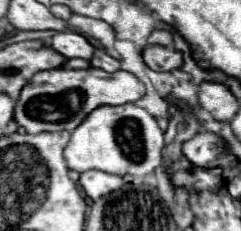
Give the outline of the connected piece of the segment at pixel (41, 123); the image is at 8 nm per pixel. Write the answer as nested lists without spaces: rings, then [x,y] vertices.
[[[88,68],[88,70],[46,70],[34,74],[30,84],[22,88],[20,100],[16,102],[16,122],[26,128],[28,134],[40,134],[40,132],[54,132],[54,130],[68,130],[72,132],[94,108],[98,106],[122,106],[128,102],[136,102],[146,94],[146,86],[130,72],[118,70],[118,72],[104,72],[100,68]]]

